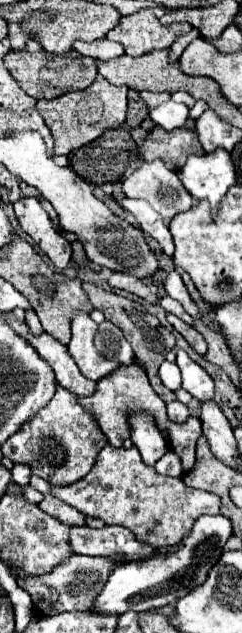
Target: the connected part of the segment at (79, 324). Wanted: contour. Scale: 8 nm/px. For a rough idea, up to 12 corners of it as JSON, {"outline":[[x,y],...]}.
{"outline":[[77,310],[68,352],[81,373],[99,380],[119,364],[93,346],[97,324]]}

